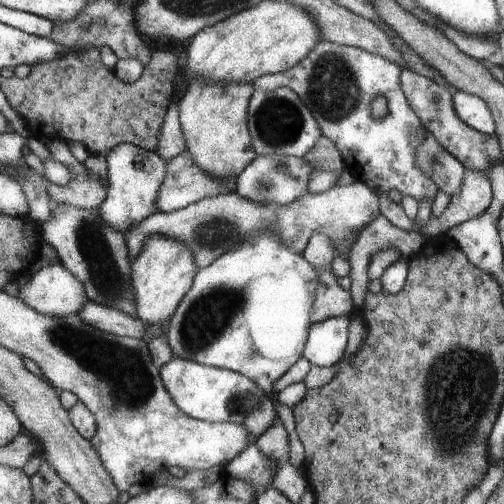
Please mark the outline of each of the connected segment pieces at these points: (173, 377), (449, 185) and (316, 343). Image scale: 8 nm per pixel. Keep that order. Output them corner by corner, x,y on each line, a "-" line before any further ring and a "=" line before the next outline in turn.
177,355
168,360
166,365
159,367
159,374
167,392
187,416
210,423
243,425
257,404
263,402
263,396
268,395
242,373
200,365
=
425,127
426,135
416,152
418,166
431,177
438,188
444,190
452,199
460,191
465,168
=
342,316
312,323
302,358
318,367
330,367
338,363
347,348
349,320

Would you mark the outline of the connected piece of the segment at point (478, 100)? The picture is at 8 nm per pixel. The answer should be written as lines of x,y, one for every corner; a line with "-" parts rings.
453,90
455,112
459,118
477,132
495,135
495,118
490,106
482,97
462,90

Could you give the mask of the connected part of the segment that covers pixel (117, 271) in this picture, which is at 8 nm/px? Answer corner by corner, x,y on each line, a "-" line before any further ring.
52,201
48,217
39,225
39,234
57,251
61,264
83,281
89,301
115,307
137,318
138,304
131,288
132,264
128,258
126,238
102,219
99,206
82,209
69,203

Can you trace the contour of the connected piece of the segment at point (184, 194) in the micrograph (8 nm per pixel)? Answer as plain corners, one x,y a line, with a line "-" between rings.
187,151
167,162
166,179
158,194
160,213
170,213
198,203
208,197
224,195
238,190
238,178
222,181
212,180
196,166
194,157

